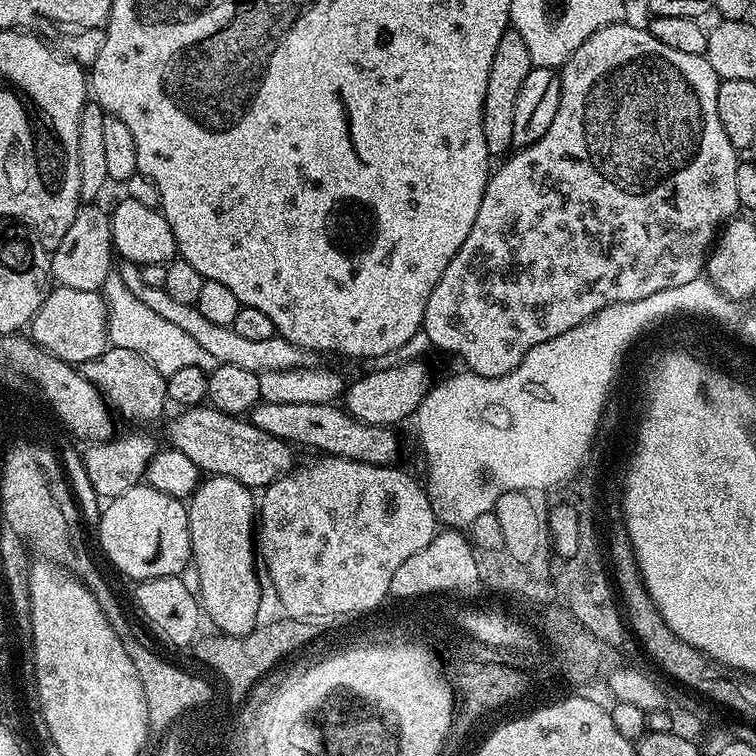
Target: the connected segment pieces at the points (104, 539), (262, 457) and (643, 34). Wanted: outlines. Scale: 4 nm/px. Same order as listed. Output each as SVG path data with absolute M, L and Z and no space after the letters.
M141 482L126 490L126 494L107 501L106 507L100 516L100 548L122 575L139 582L180 576L183 568L189 567L192 543L185 501L170 498L170 494L162 494L162 490L154 490Z
M211 406L186 408L179 414L181 416L168 428L167 443L177 448L182 454L186 454L186 458L190 458L190 462L194 462L194 466L198 466L201 473L208 476L234 478L234 482L242 482L242 486L253 490L263 490L275 482L279 476L285 476L292 471L294 467L293 445L274 438L274 434L266 434L266 430L258 430L258 426L254 426L251 419L231 416Z
M628 23L611 24L590 34L559 69L562 98L558 102L558 114L554 114L554 122L550 122L550 130L546 130L546 134L542 134L542 138L530 147L513 151L503 161L505 164L489 175L488 185L482 194L482 206L478 206L478 218L474 218L474 226L470 226L466 242L462 242L458 254L450 258L450 266L446 266L442 278L438 278L438 286L434 286L426 302L422 332L427 336L427 343L432 348L453 352L458 359L464 360L463 367L469 372L477 372L479 376L510 374L510 370L514 370L514 366L518 366L518 362L522 362L534 346L542 346L542 342L550 342L550 338L566 334L566 330L586 322L609 304L638 302L638 298L658 294L658 290L670 290L670 286L682 286L682 282L701 279L718 233L741 211L734 178L738 150L730 138L726 138L722 122L718 122L718 86L721 79L710 66L707 55L682 54L658 42L647 27L635 28Z

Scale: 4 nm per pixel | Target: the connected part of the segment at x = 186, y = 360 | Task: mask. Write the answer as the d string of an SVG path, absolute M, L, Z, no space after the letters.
M113 274L108 277L102 295L104 303L108 305L108 342L111 347L134 350L142 354L142 358L151 362L166 378L174 374L174 370L209 363L202 346L198 346L198 342L194 342L194 338L186 334L186 330L174 326L174 322L166 322L166 318L154 314L154 310L149 310L144 303L138 302L138 298L134 298L134 294L130 294L130 290L122 286L120 276Z

